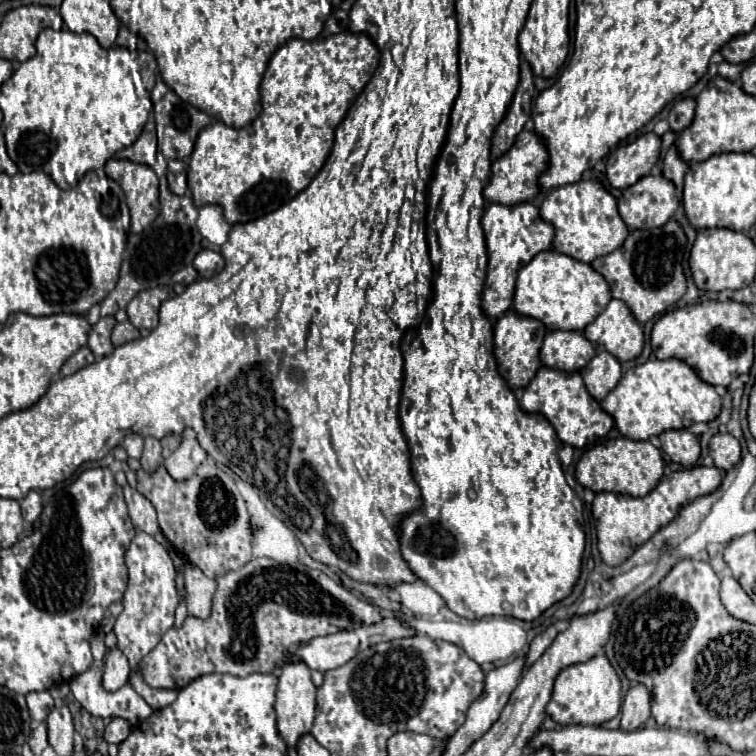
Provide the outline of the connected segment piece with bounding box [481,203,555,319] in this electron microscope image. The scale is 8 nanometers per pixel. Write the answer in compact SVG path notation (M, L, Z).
M491 203L485 209L485 215L481 219L483 231L485 231L485 241L487 241L487 279L485 279L485 289L483 289L483 311L487 317L497 319L501 317L505 311L511 309L513 305L513 295L515 295L515 281L517 281L517 273L521 267L525 267L537 253L541 253L543 249L551 249L551 241L555 235L555 229L551 227L551 223L547 223L541 215L539 209L531 203L519 203L519 205L501 205L501 203Z

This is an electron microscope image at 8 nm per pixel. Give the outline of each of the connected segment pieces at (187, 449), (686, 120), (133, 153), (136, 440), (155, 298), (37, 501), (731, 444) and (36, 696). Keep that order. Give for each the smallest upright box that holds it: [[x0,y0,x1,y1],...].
[[165,429,207,481],[669,99,695,133],[115,121,157,165],[123,435,143,459],[127,287,169,331],[21,491,43,525],[709,433,741,471],[27,691,55,721]]

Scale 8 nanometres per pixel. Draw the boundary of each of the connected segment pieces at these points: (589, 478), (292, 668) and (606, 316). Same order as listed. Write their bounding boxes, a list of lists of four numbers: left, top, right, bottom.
[[575,437,663,497],[277,663,317,747],[583,299,645,361]]

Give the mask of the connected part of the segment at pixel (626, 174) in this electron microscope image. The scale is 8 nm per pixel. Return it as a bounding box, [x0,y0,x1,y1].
[607,133,661,189]

